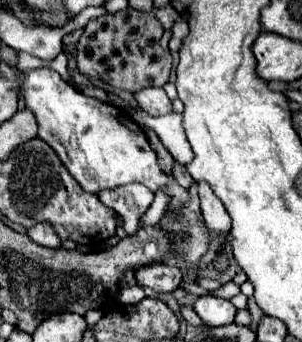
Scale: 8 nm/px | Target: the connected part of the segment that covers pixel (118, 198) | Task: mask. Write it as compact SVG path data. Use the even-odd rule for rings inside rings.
M141 184L121 186L117 190L105 190L99 194L101 202L113 208L123 218L123 230L127 236L137 232L137 222L153 202L153 192L147 192Z

